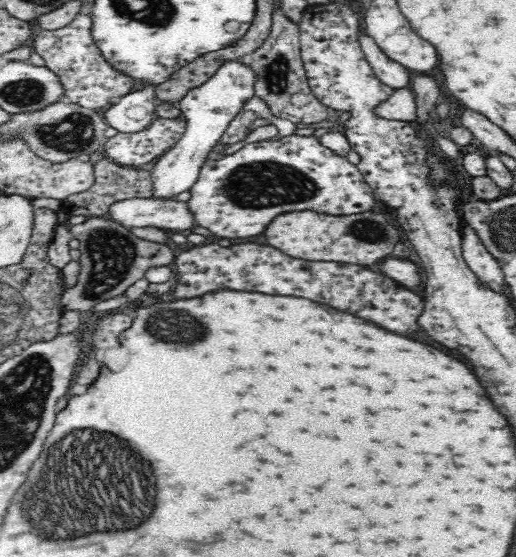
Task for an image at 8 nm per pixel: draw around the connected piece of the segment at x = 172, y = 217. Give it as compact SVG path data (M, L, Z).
M130 198L111 204L113 221L127 227L154 226L176 232L191 229L194 216L187 201L176 199Z

